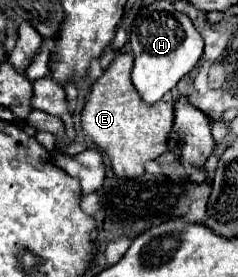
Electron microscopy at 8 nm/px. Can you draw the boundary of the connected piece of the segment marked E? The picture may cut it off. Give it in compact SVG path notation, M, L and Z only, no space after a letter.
M119 53L103 75L93 83L87 103L81 113L81 127L101 151L111 159L111 169L117 177L139 177L145 173L145 163L157 159L167 151L167 137L173 125L173 93L159 99L155 105L147 105L137 95L131 83L133 57Z

